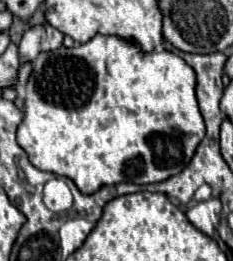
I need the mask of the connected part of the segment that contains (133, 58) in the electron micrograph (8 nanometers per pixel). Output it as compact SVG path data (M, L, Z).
M97 34L97 36L93 36L85 44L75 44L73 48L63 48L61 46L55 52L43 52L43 54L39 54L35 58L33 72L29 76L29 82L27 82L25 118L19 124L19 128L17 128L17 142L27 150L29 160L31 160L31 164L35 168L45 170L45 172L53 172L57 176L71 178L75 182L75 186L83 194L93 194L101 186L119 184L119 182L133 182L133 184L163 182L163 180L179 174L191 162L191 158L193 158L199 142L203 140L205 126L203 126L203 116L199 112L199 104L197 104L197 98L195 98L195 86L197 86L195 70L191 70L191 66L187 66L187 62L183 62L183 58L179 58L177 54L167 52L167 50L141 52L139 46L135 46L135 42L127 42L127 40L115 38L115 36Z

